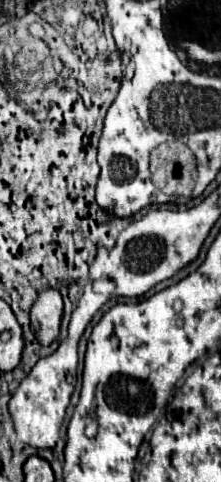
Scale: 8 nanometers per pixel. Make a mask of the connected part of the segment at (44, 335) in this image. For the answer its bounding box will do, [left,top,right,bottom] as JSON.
[31,289,63,345]

